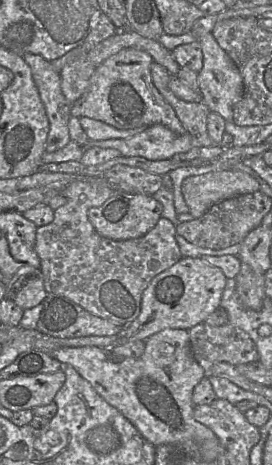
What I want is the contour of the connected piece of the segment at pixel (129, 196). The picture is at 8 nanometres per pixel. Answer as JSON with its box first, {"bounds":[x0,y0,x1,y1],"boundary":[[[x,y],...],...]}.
{"bounds":[88,190,161,241],"boundary":[[[114,190],[114,194],[102,205],[88,210],[88,219],[101,236],[111,240],[122,241],[145,235],[157,224],[161,213],[161,203],[152,196]]]}

